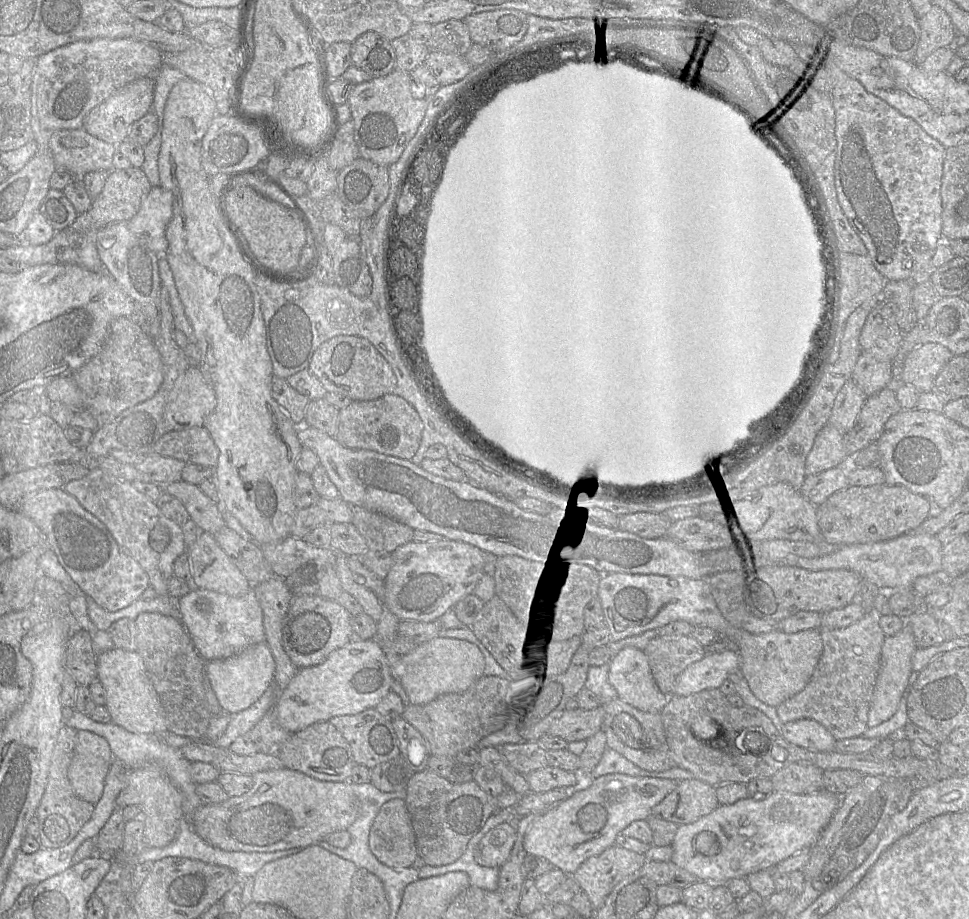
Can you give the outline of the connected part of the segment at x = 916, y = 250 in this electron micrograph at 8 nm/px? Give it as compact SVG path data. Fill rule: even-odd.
M815 49L822 65L828 68L832 76L832 103L836 114L835 135L837 139L837 156L835 162L835 186L838 201L851 225L864 242L868 256L877 270L887 280L910 280L914 284L928 282L932 273L937 269L932 264L932 257L940 242L946 242L942 237L942 200L941 179L943 175L943 161L946 148L936 139L929 136L912 118L902 115L897 109L874 94L868 92L855 78L841 70L834 61L833 55L828 49Z

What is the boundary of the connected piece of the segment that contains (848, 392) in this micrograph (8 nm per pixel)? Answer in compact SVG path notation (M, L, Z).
M853 380L847 381L835 399L828 425L848 434L854 428L867 398Z

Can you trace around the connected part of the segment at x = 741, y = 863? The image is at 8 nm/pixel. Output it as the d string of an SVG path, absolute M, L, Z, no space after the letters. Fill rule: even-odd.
M820 790L812 794L773 791L764 797L748 797L734 804L719 805L697 821L678 826L671 844L671 862L695 875L698 880L711 883L726 883L733 878L745 878L751 873L771 870L782 860L804 848L811 848L839 804L840 796Z

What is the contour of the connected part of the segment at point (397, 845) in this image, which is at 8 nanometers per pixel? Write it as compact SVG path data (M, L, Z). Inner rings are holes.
M395 798L385 802L377 814L369 832L369 847L375 857L391 868L409 868L418 855L416 837L406 802Z

